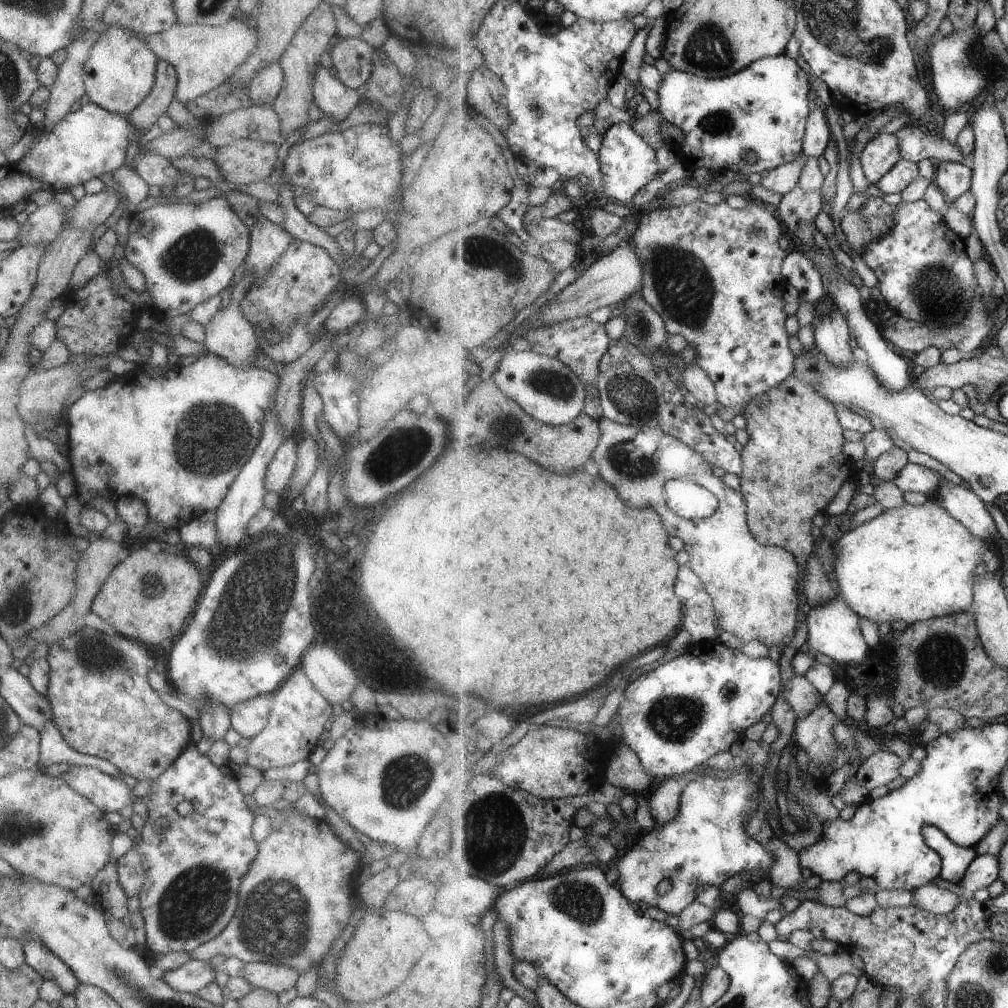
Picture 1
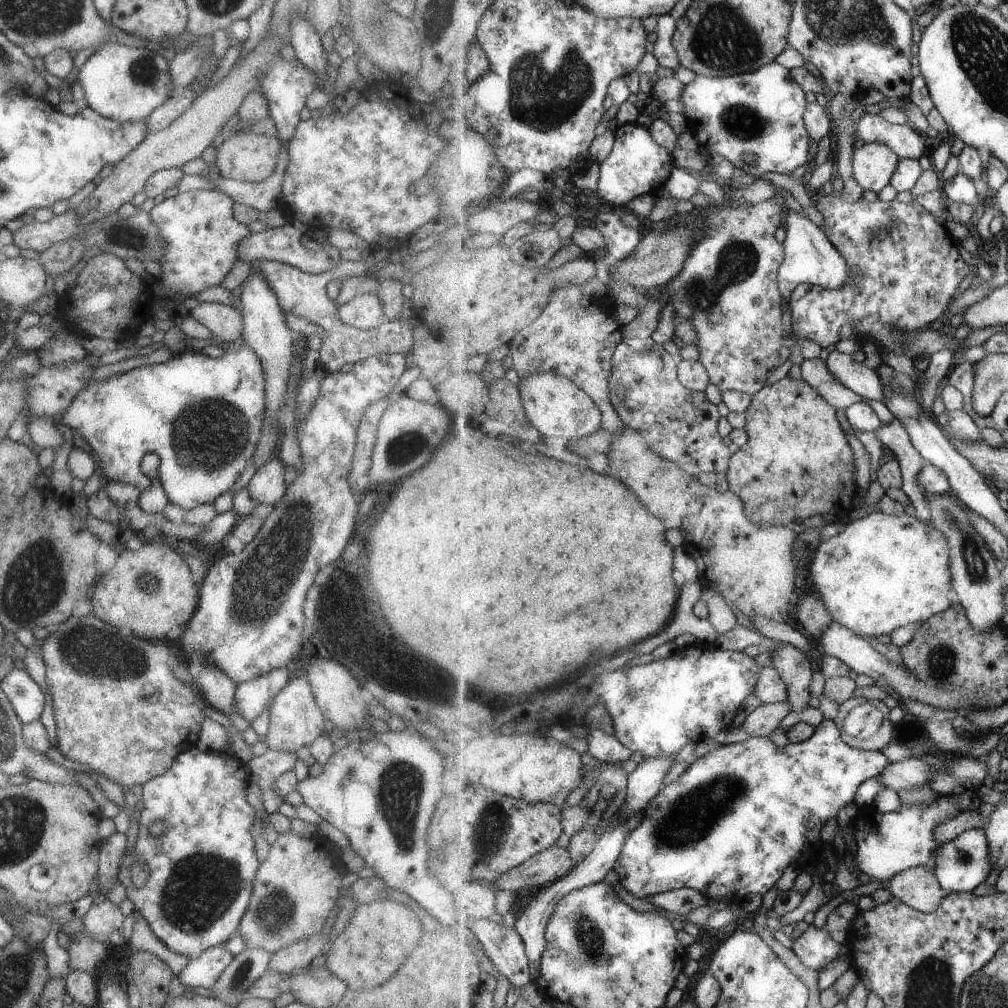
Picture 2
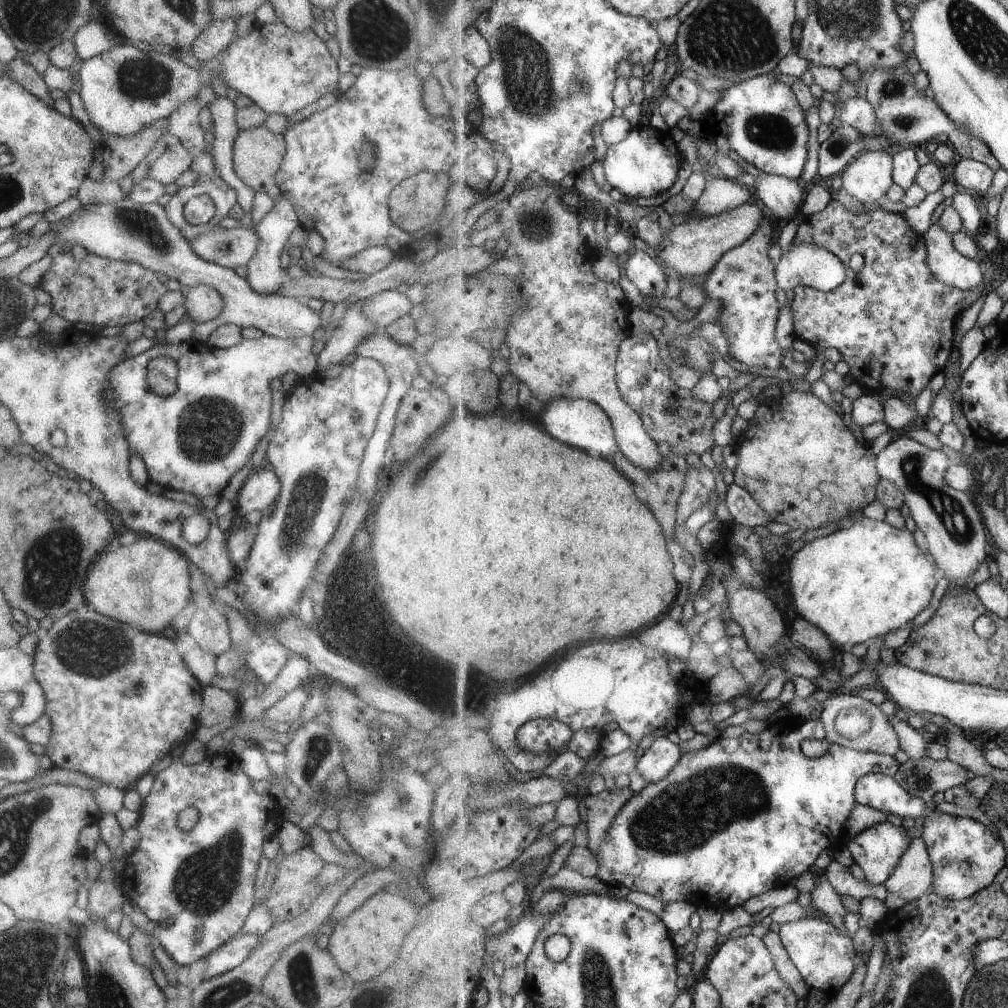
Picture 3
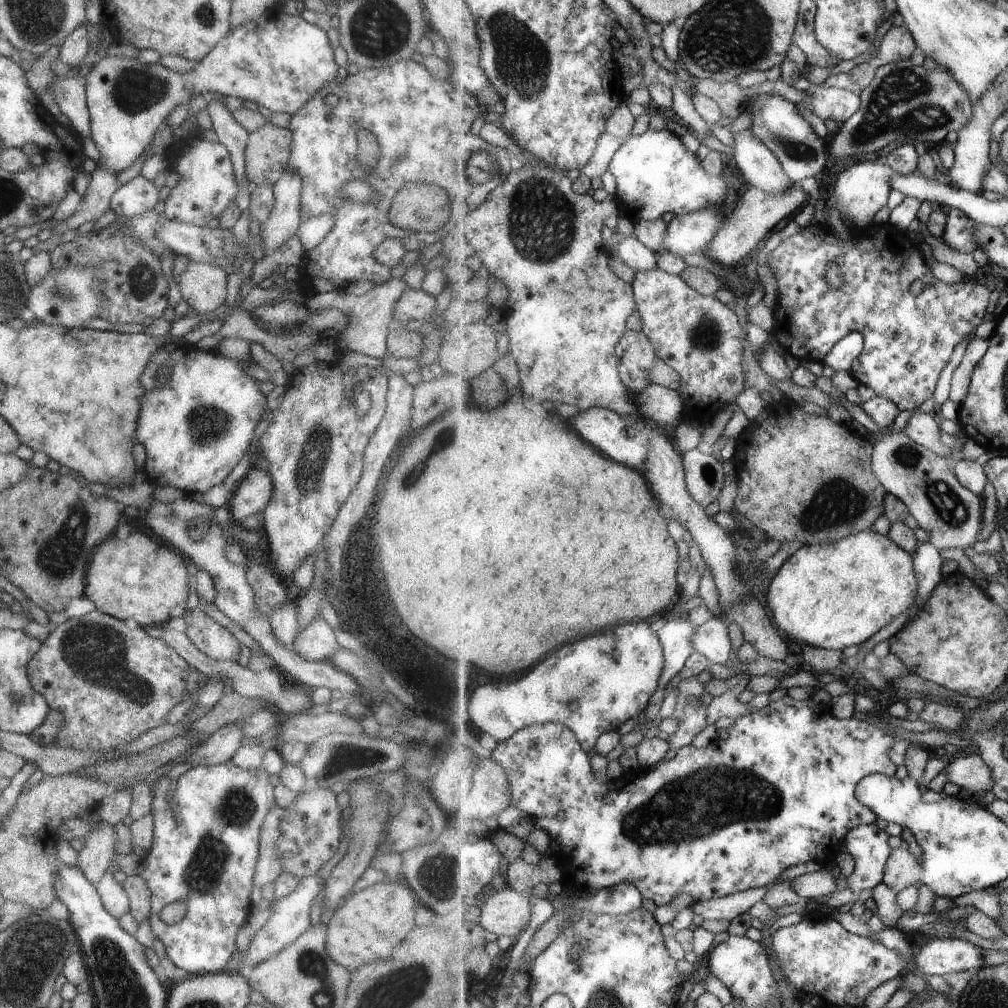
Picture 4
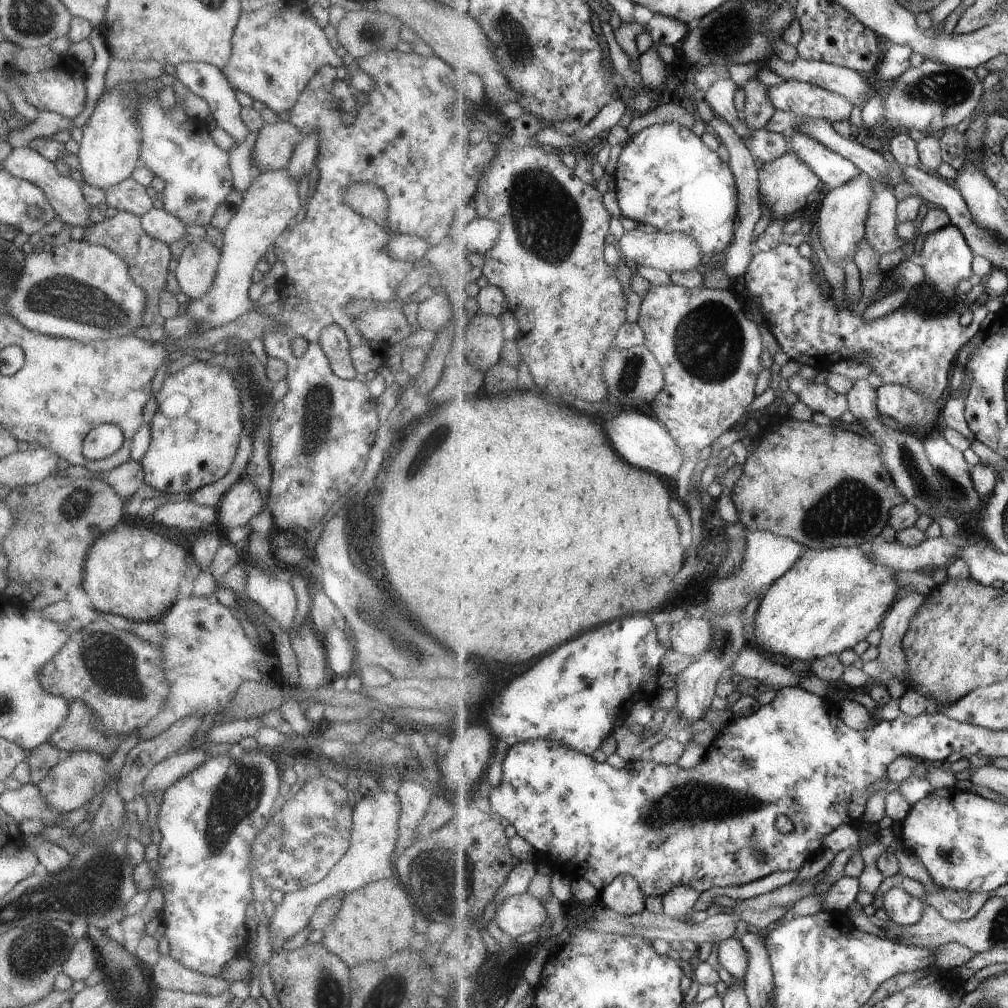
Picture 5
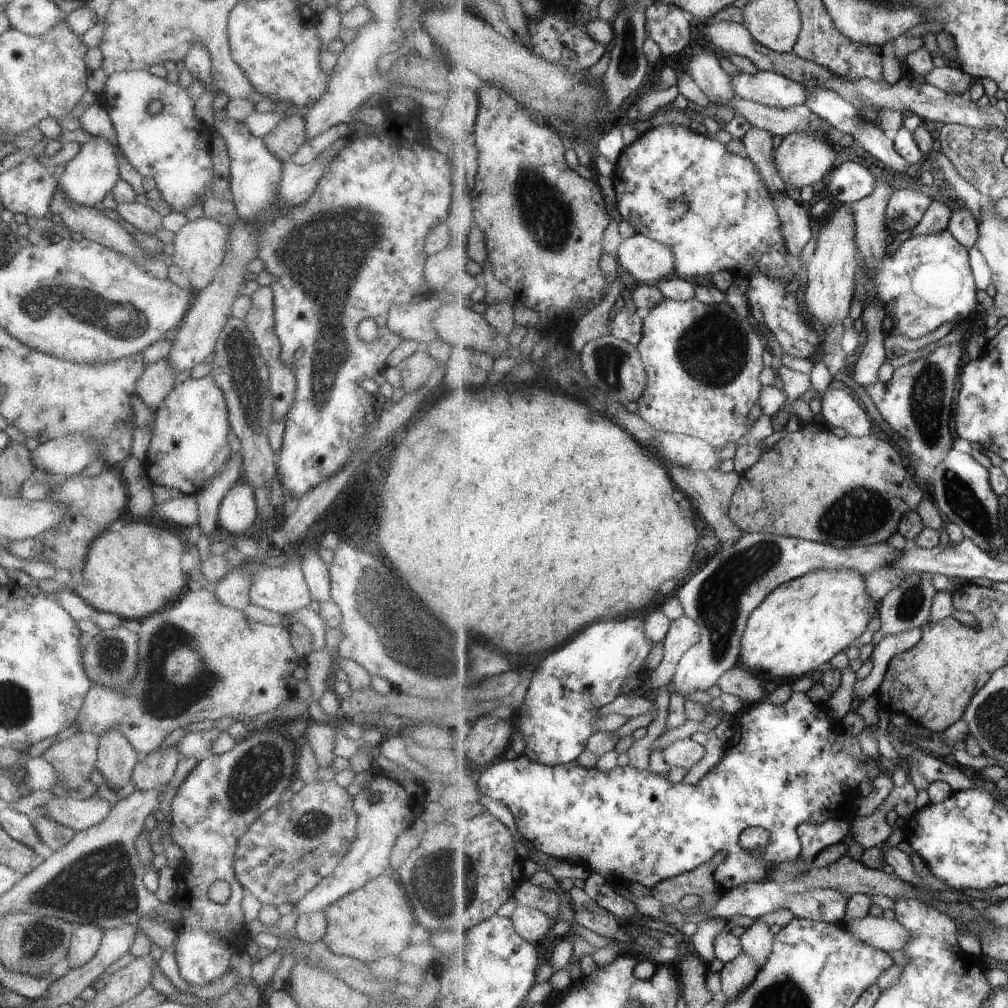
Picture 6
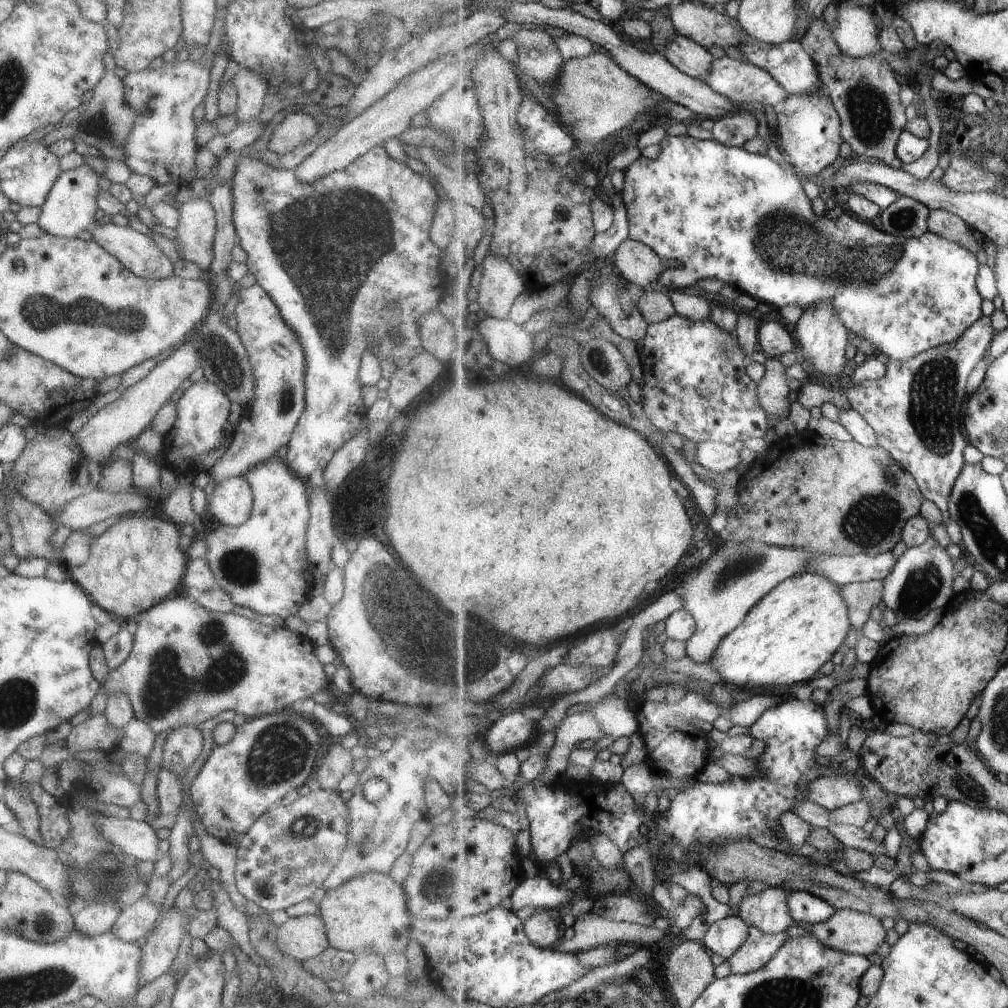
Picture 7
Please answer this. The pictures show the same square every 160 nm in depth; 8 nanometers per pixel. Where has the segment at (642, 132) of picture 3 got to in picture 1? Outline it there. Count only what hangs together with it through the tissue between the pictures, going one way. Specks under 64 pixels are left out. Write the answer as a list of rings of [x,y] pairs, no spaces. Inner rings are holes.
[[[615,123],[603,135],[601,150],[598,152],[604,174],[602,200],[619,200],[624,204],[633,202],[637,193],[661,174],[657,151],[653,150],[641,134],[637,134],[630,124]]]

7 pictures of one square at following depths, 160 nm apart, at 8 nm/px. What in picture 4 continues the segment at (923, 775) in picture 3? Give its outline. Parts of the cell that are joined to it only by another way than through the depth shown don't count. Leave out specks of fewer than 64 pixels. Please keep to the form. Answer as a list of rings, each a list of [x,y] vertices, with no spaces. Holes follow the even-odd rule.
[[[980,755],[959,757],[943,768],[948,782],[956,784],[960,790],[970,793],[991,791],[994,785],[994,776],[985,759]]]

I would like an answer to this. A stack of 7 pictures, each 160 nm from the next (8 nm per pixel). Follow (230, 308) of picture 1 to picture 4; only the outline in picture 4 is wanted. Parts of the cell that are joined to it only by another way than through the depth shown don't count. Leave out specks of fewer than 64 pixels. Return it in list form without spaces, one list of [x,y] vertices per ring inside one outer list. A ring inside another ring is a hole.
[[[188,261],[181,272],[178,284],[180,298],[189,309],[205,314],[219,308],[225,302],[225,272],[208,263]]]

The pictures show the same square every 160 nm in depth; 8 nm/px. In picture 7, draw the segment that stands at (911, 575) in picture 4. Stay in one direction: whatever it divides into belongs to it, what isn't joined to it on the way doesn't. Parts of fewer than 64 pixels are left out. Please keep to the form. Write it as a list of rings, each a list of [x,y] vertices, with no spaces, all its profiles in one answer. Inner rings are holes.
[[[799,574],[783,580],[761,602],[757,602],[747,617],[735,630],[721,640],[709,666],[719,672],[727,687],[744,690],[745,686],[765,688],[768,686],[808,685],[811,678],[841,650],[847,636],[853,630],[849,606],[841,594],[841,586],[821,574]]]

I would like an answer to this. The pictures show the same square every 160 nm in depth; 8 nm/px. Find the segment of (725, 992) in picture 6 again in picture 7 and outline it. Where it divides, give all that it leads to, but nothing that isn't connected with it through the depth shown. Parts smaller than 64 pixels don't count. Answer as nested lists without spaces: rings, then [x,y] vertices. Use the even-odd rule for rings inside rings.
[[[751,926],[748,942],[745,942],[745,945],[728,959],[733,968],[733,975],[743,975],[760,970],[775,958],[781,948],[789,944],[791,938],[793,936],[790,937],[786,932],[767,934],[759,930],[757,926]]]

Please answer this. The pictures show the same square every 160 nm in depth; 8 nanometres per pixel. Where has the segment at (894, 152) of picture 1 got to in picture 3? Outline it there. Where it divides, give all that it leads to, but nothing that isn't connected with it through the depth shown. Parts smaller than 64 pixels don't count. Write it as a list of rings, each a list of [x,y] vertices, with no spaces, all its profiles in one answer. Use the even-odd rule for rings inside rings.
[[[869,148],[844,168],[842,186],[866,207],[875,207],[875,200],[893,186],[893,173],[893,153]]]

